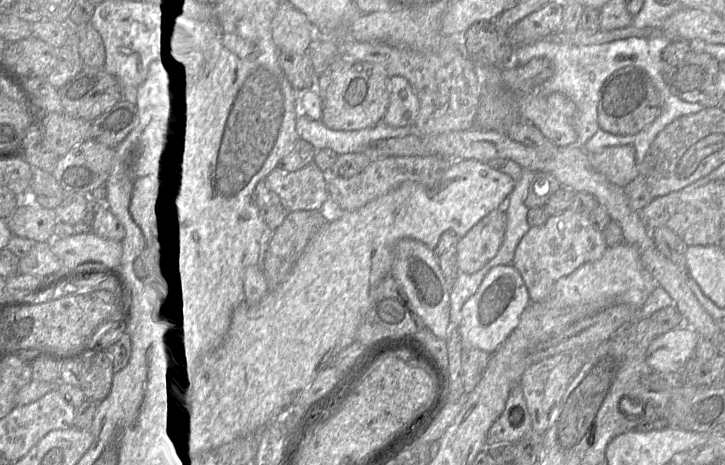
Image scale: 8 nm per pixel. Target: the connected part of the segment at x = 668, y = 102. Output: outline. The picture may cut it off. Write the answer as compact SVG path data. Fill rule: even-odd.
M663 35L653 38L629 37L603 44L585 46L558 44L549 40L540 40L534 44L513 48L513 61L518 65L524 65L534 58L542 57L549 59L553 63L553 75L537 91L545 95L554 92L562 93L576 105L573 126L578 134L578 139L574 145L569 146L578 146L587 153L593 153L611 146L632 145L635 148L636 163L640 166L652 142L668 124L681 116L698 113L705 108L701 104L682 100L674 95L666 85L662 76L664 64L662 52L671 41L671 39ZM627 60L631 60L632 65L640 67L647 72L660 92L662 112L651 125L639 133L633 135L614 135L602 130L599 126L599 96L605 81L614 72L620 70L623 67L623 62Z

